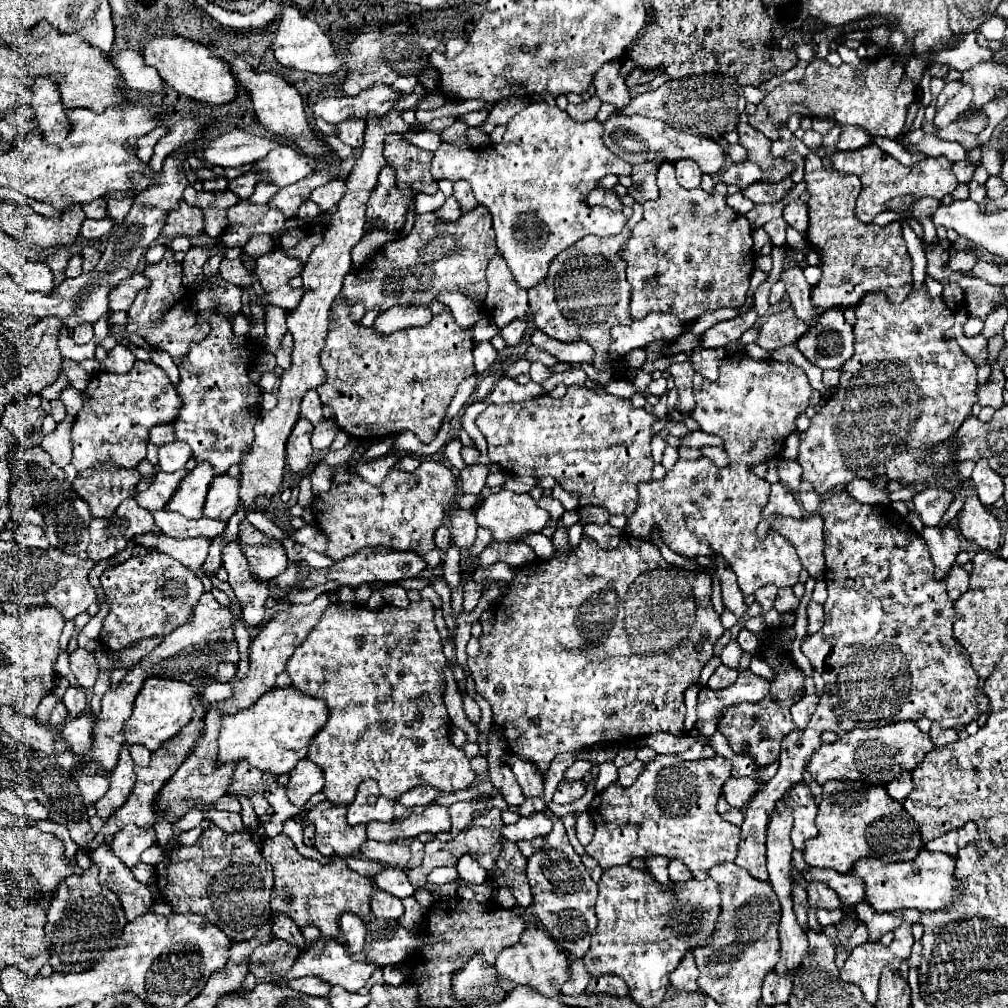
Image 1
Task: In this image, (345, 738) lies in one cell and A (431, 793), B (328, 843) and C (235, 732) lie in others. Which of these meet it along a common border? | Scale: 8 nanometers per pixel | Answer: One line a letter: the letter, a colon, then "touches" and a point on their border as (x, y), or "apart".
A: touches (422, 784)
B: touches (335, 804)
C: touches (327, 710)

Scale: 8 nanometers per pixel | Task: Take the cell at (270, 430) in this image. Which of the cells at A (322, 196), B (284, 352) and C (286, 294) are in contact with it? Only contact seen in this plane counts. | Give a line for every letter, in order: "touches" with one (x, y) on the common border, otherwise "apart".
A: touches (343, 193)
B: touches (292, 349)
C: touches (301, 297)

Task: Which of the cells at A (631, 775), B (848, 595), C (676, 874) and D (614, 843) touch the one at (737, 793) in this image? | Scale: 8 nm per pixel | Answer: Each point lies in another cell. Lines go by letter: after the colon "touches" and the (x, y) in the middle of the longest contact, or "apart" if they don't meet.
A: apart
B: touches (753, 797)
C: apart
D: touches (723, 785)

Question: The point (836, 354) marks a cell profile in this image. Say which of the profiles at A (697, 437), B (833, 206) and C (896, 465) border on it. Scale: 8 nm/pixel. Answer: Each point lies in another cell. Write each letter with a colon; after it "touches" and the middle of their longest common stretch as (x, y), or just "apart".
A: apart
B: touches (831, 307)
C: touches (853, 348)

